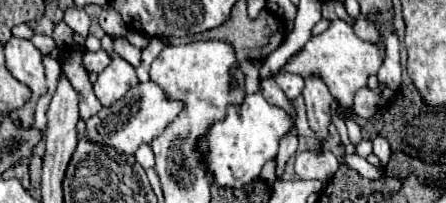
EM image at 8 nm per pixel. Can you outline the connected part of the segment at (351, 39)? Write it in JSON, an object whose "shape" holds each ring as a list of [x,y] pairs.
{"shape":[[[335,19],[331,21],[329,29],[323,31],[321,35],[315,35],[309,39],[309,43],[303,45],[303,49],[293,55],[287,63],[285,69],[291,73],[299,73],[303,77],[317,73],[329,87],[329,93],[339,101],[339,105],[343,109],[349,109],[349,115],[345,115],[345,123],[347,123],[347,131],[349,131],[349,139],[353,145],[359,145],[361,141],[361,129],[357,125],[353,117],[353,97],[359,89],[367,87],[367,79],[371,75],[377,75],[381,63],[385,59],[385,43],[383,43],[383,33],[379,33],[379,41],[377,43],[369,43],[359,39],[351,25],[343,19]]]}

